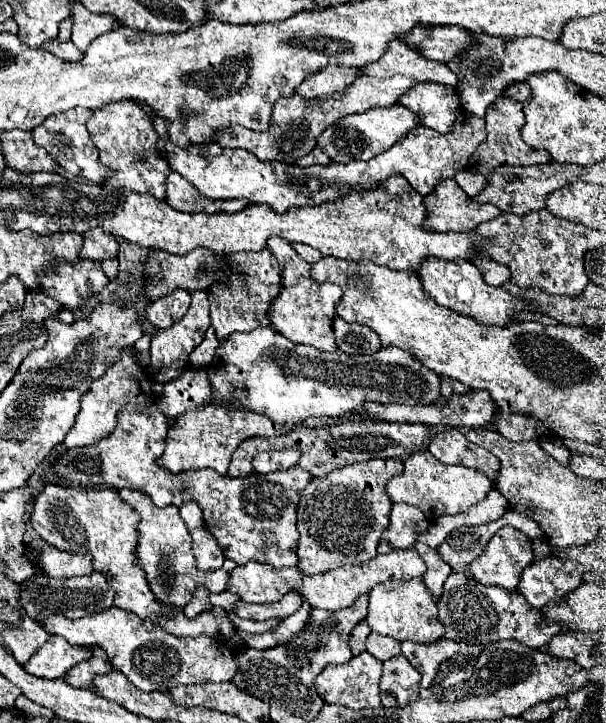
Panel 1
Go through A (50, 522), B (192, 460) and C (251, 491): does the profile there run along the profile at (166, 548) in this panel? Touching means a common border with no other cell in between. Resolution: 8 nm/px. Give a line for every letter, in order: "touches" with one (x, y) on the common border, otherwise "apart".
A: touches (136, 554)
B: apart
C: touches (149, 497)

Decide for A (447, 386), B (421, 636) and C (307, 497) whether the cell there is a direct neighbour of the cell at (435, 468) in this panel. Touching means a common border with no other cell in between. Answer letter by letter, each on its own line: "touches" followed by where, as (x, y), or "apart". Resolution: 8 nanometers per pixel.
A: apart
B: apart
C: touches (389, 479)

